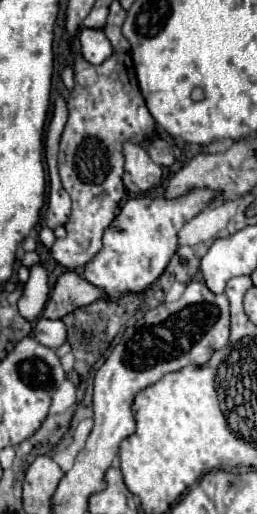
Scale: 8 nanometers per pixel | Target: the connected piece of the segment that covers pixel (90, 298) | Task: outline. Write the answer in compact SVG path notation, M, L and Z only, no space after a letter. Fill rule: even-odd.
M68 270L58 278L54 292L44 308L44 316L50 320L60 320L66 314L74 312L76 308L96 302L98 298L100 298L100 290L96 290L96 286L88 286L84 278Z

